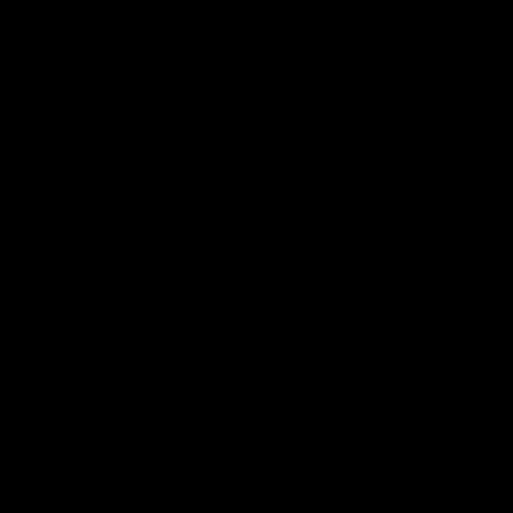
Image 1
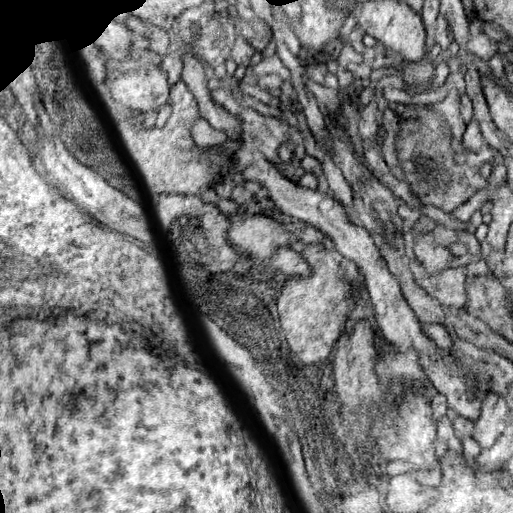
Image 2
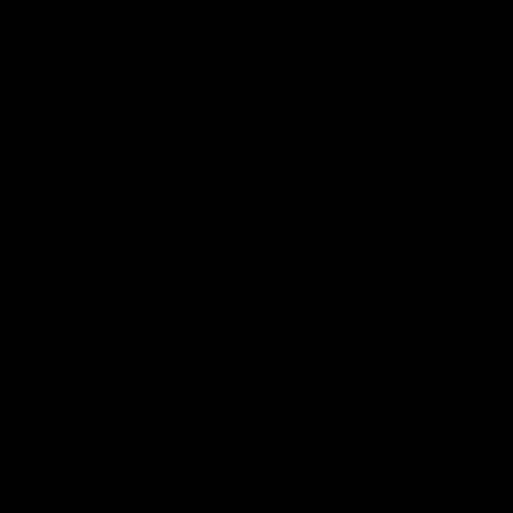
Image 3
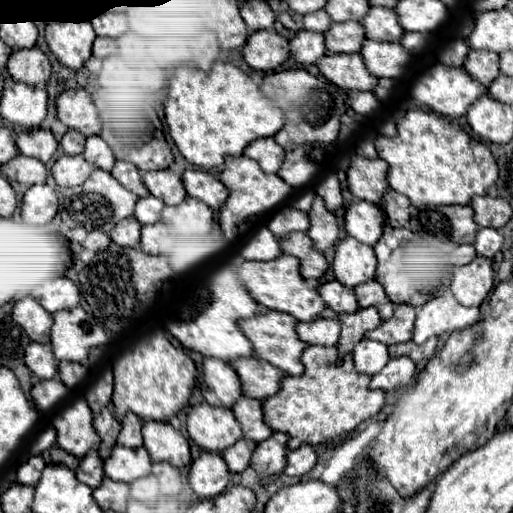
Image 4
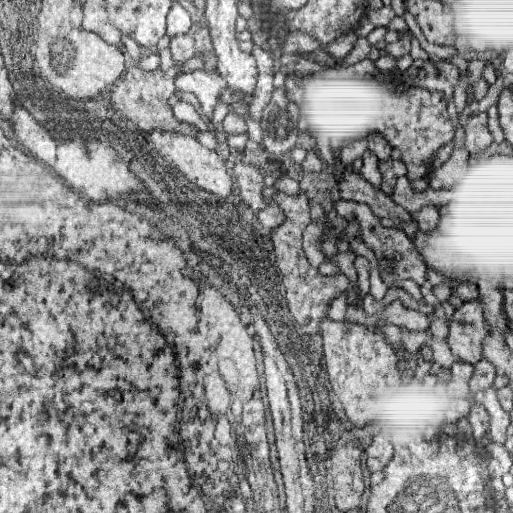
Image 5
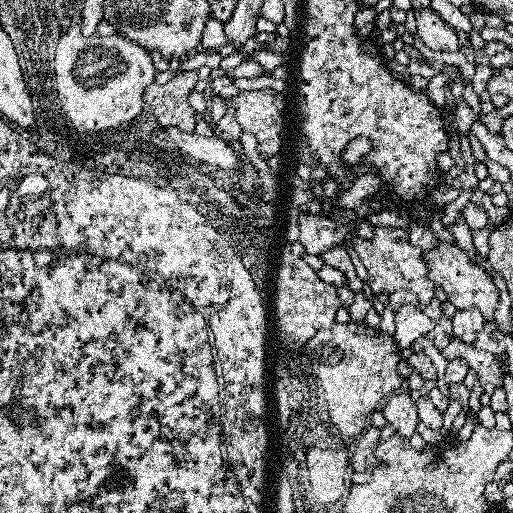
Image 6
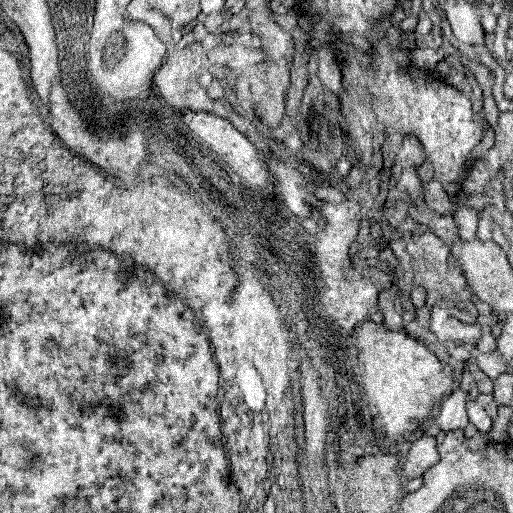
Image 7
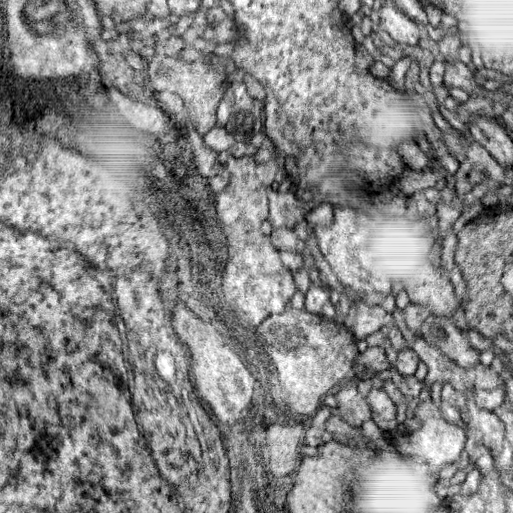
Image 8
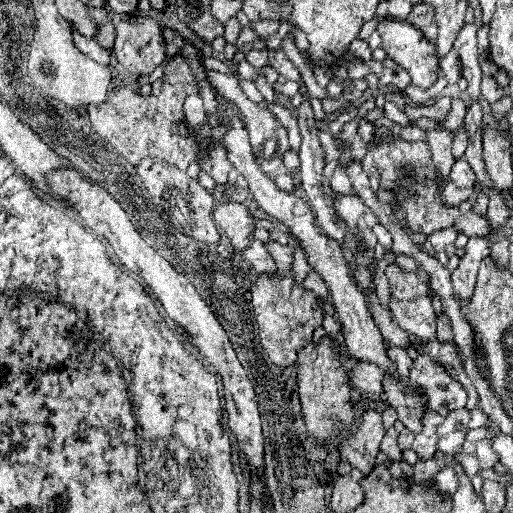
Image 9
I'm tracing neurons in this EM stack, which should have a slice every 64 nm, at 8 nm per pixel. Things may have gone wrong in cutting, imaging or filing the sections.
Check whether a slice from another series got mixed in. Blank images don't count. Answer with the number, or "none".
4

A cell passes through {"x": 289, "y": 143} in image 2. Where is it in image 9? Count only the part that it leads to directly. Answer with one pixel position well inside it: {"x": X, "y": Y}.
{"x": 269, "y": 139}

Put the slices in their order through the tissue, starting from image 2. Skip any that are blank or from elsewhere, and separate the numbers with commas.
2, 9, 5, 7, 6, 8

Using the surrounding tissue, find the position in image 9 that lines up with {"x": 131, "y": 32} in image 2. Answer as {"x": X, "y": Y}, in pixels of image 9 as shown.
{"x": 141, "y": 0}

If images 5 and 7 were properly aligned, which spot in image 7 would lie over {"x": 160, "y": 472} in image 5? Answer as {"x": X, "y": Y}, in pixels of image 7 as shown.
{"x": 202, "y": 465}

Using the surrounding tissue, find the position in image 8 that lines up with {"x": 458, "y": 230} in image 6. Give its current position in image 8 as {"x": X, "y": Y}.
{"x": 426, "y": 220}

